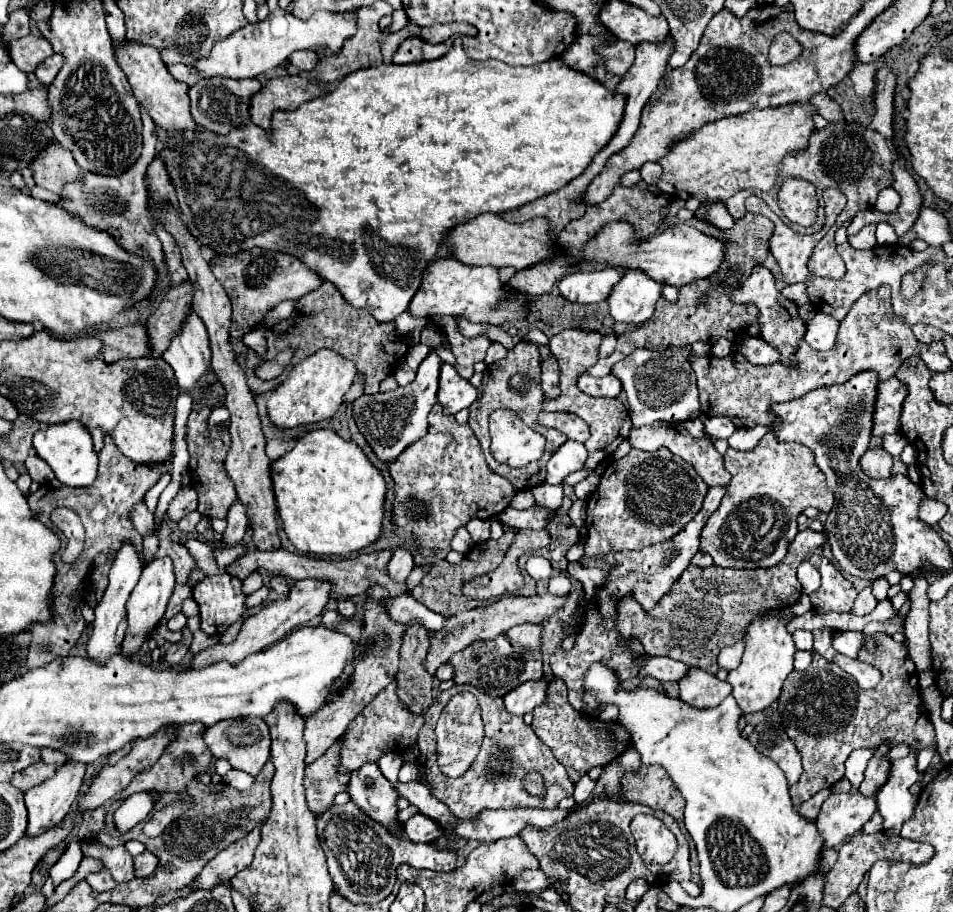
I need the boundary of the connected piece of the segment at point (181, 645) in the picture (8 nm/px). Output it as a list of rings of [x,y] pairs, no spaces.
[[[183,628],[183,640],[177,642],[177,644],[173,644],[173,646],[165,652],[165,654],[161,656],[161,662],[165,662],[167,666],[175,666],[175,664],[179,664],[179,662],[183,660],[183,656],[187,654],[187,650],[189,650],[191,638],[193,638],[193,634],[191,634],[187,628]]]

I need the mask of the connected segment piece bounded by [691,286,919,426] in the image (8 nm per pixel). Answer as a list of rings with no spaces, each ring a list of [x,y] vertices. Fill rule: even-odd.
[[[879,286],[869,294],[863,294],[863,298],[859,298],[847,312],[847,318],[843,318],[839,324],[839,334],[833,350],[811,350],[805,340],[801,342],[797,352],[797,370],[785,368],[779,362],[771,366],[753,366],[737,352],[725,358],[693,358],[691,368],[697,374],[701,410],[705,416],[725,416],[731,418],[735,426],[767,426],[773,418],[767,412],[771,402],[789,402],[805,396],[815,388],[843,384],[861,370],[875,370],[879,380],[887,380],[897,374],[899,366],[907,358],[917,354],[919,344],[911,332],[911,326],[907,326],[903,318],[899,318],[899,314],[895,314],[891,308],[891,288]]]

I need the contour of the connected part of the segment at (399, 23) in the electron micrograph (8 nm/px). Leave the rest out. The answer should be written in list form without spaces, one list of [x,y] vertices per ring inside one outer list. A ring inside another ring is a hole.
[[[393,10],[393,22],[391,22],[391,26],[389,26],[387,30],[381,32],[381,38],[385,38],[385,34],[389,34],[389,32],[397,32],[397,30],[405,28],[407,22],[409,22],[409,20],[407,20],[405,10]]]

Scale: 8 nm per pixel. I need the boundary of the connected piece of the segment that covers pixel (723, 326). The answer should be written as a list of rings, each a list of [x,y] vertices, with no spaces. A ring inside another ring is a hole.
[[[749,212],[743,220],[737,220],[735,226],[729,228],[727,232],[721,230],[723,244],[725,244],[723,270],[719,270],[719,274],[711,274],[711,278],[703,278],[703,282],[691,282],[691,286],[681,286],[679,298],[675,302],[667,302],[665,298],[661,298],[655,304],[655,314],[641,328],[619,334],[615,352],[609,358],[593,364],[587,372],[591,376],[607,376],[615,362],[623,360],[627,354],[631,354],[637,348],[687,346],[697,340],[713,346],[719,338],[727,338],[733,344],[737,340],[741,342],[745,338],[759,336],[759,322],[757,322],[759,310],[755,310],[755,306],[751,304],[737,306],[735,302],[731,302],[729,294],[731,290],[735,290],[735,286],[741,286],[751,276],[751,270],[755,266],[765,262],[769,254],[769,238],[773,230],[775,224],[767,216],[749,214]]]

